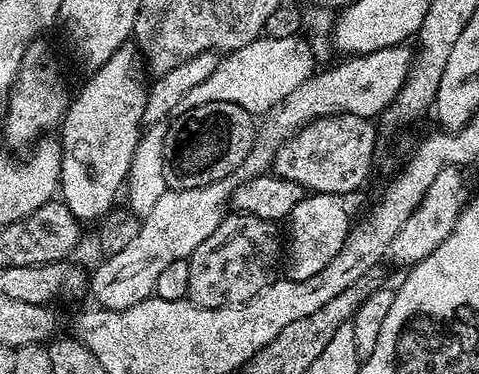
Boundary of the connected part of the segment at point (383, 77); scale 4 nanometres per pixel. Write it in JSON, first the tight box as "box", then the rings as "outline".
{"box":[88,46,412,312],"outline":[[[399,46],[376,50],[363,56],[351,55],[349,58],[343,59],[346,60],[343,64],[338,64],[335,68],[328,69],[327,72],[315,71],[313,76],[309,76],[300,86],[296,86],[296,90],[292,90],[292,94],[288,94],[288,98],[284,98],[281,105],[269,113],[270,121],[263,128],[261,125],[248,158],[244,158],[244,162],[234,171],[233,176],[226,176],[220,182],[212,182],[208,186],[200,186],[192,190],[171,188],[164,194],[160,194],[156,206],[152,206],[152,210],[148,210],[148,214],[141,217],[136,238],[132,238],[132,242],[128,242],[128,246],[124,246],[124,250],[109,253],[105,257],[107,260],[95,270],[94,276],[92,272],[88,280],[88,292],[89,295],[94,295],[93,303],[97,307],[120,312],[130,306],[136,306],[138,302],[144,302],[154,295],[158,275],[170,263],[189,258],[196,250],[196,246],[200,246],[200,242],[204,242],[204,238],[208,238],[208,234],[217,230],[223,216],[227,215],[228,205],[240,185],[245,180],[263,175],[273,165],[274,154],[278,152],[278,146],[285,144],[298,129],[310,123],[311,120],[320,116],[338,116],[342,112],[367,118],[381,117],[387,106],[396,98],[396,94],[400,94],[406,79],[410,77],[412,59],[410,60],[408,49],[409,47]]]}

